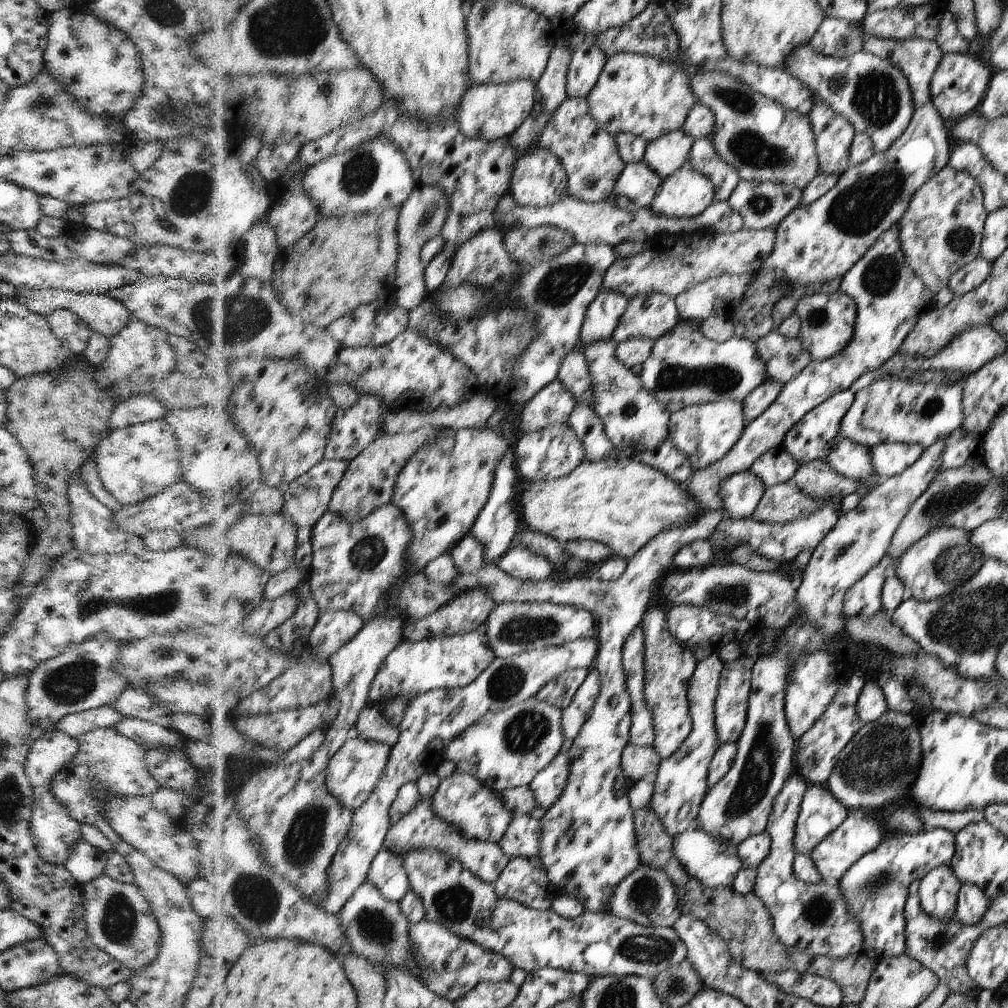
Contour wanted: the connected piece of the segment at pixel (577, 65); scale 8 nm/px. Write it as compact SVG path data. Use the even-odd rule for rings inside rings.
M595 34L585 35L571 56L567 74L566 94L570 98L584 98L592 92L605 68L608 55L598 46Z

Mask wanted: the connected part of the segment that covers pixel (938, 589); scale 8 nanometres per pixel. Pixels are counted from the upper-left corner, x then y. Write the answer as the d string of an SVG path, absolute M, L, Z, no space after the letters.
M936 526L920 542L906 550L901 561L896 562L894 574L905 584L905 599L916 598L920 602L930 602L954 592L976 574L984 562L982 550L970 542L969 532L954 526Z

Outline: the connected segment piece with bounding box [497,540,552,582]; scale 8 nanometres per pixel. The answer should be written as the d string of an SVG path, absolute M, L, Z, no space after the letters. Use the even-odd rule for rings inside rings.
M517 540L497 566L514 578L532 582L542 582L550 578L552 572L552 566L546 558L528 552L528 548L524 548Z

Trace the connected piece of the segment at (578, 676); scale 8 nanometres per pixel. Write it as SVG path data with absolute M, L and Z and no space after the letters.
M582 667L569 671L566 670L565 673L552 678L550 682L546 682L546 686L542 688L540 693L536 694L535 698L542 702L561 707L564 711L565 708L570 706L576 690L584 682L589 671L589 669Z

